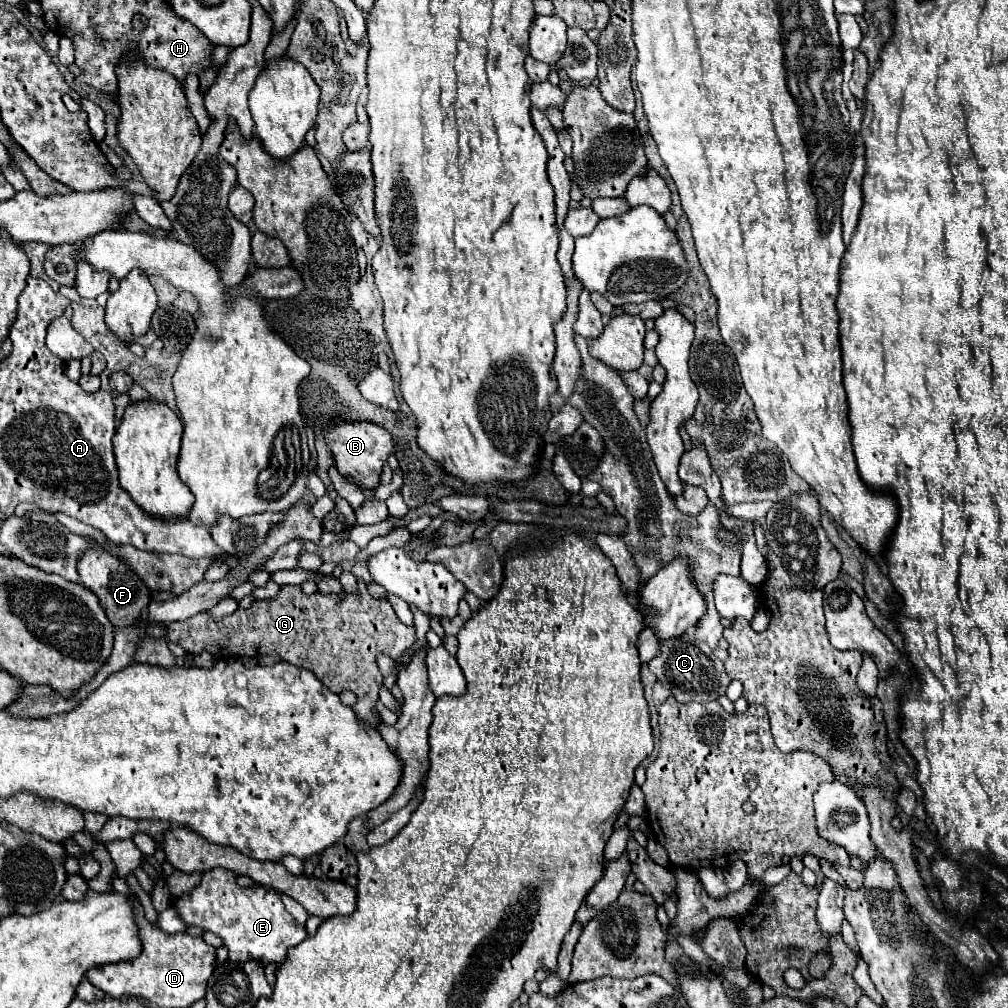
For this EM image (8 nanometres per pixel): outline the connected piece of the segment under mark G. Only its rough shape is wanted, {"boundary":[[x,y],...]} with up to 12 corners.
{"boundary":[[282,585],[218,621],[170,623],[216,659],[276,653],[378,729],[384,681],[416,641],[388,599]]}

